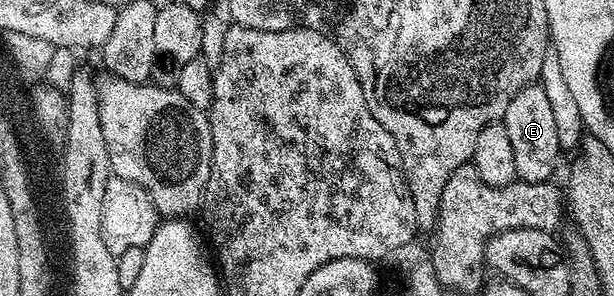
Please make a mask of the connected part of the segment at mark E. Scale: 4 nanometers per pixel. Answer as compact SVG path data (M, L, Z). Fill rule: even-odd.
M531 84L519 90L512 104L508 104L504 125L508 141L512 143L518 178L523 182L551 181L558 166L558 154L563 153L563 148L556 136L556 123L542 85Z

